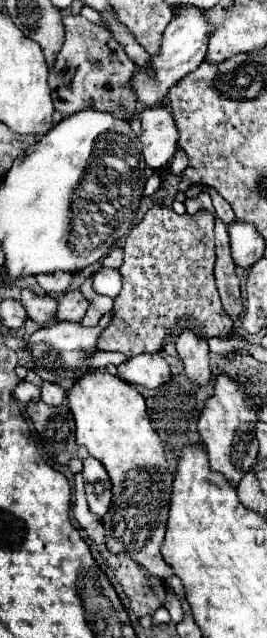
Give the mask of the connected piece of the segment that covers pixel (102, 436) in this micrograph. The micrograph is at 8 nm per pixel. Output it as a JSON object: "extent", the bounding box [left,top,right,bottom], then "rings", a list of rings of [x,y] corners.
{"extent":[68,371,174,581],"rings":[[[88,371],[84,377],[80,377],[72,389],[68,391],[68,405],[76,421],[76,441],[88,449],[88,453],[96,459],[100,459],[112,479],[112,505],[110,511],[102,517],[104,529],[106,529],[106,543],[108,549],[114,553],[128,553],[136,563],[146,567],[152,575],[160,577],[162,581],[170,579],[174,575],[172,567],[168,567],[160,553],[160,543],[164,539],[166,519],[168,519],[168,505],[170,505],[170,491],[172,491],[172,473],[168,471],[168,463],[164,457],[164,445],[156,431],[150,427],[148,415],[146,415],[146,403],[144,397],[138,393],[138,389],[130,383],[124,383],[118,375],[106,373],[106,371]]]}

